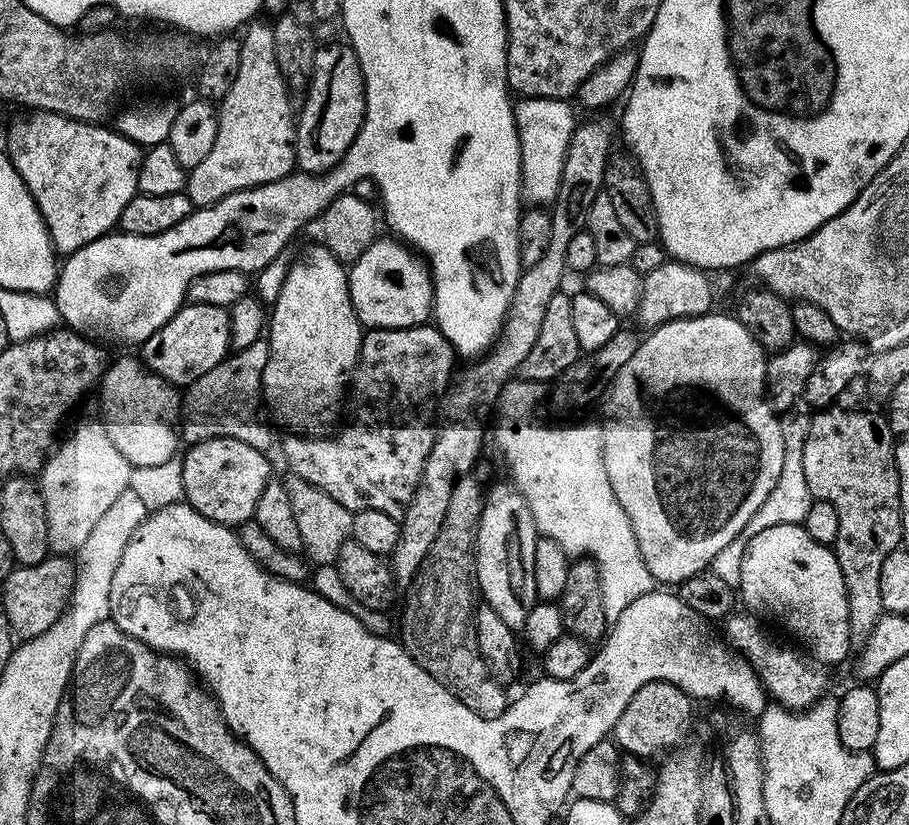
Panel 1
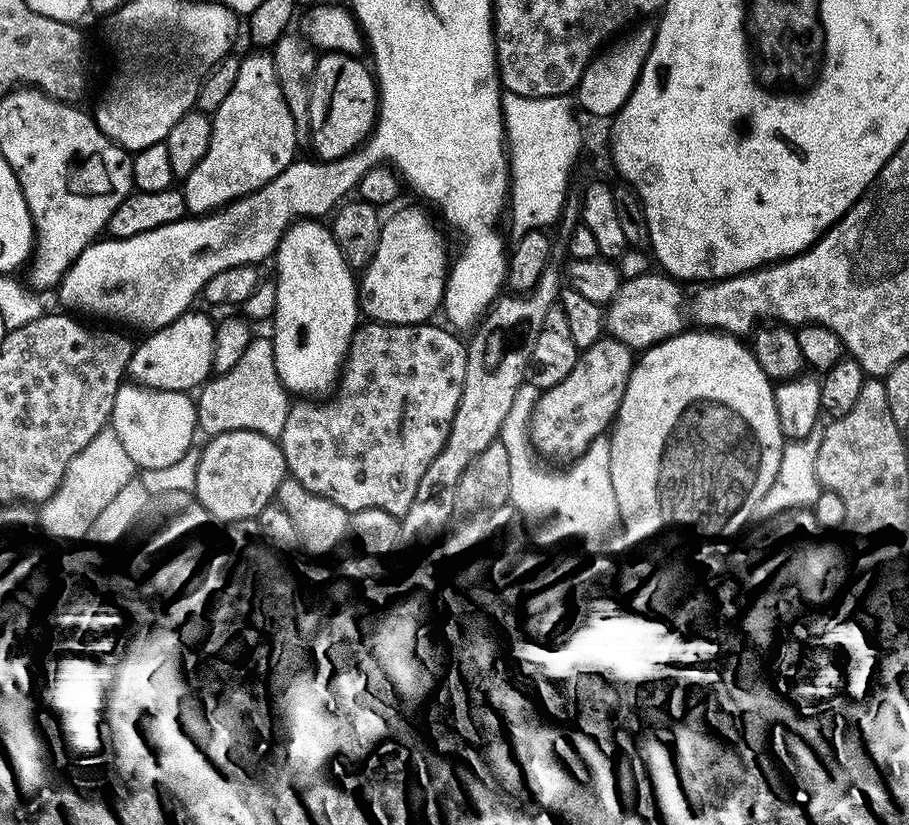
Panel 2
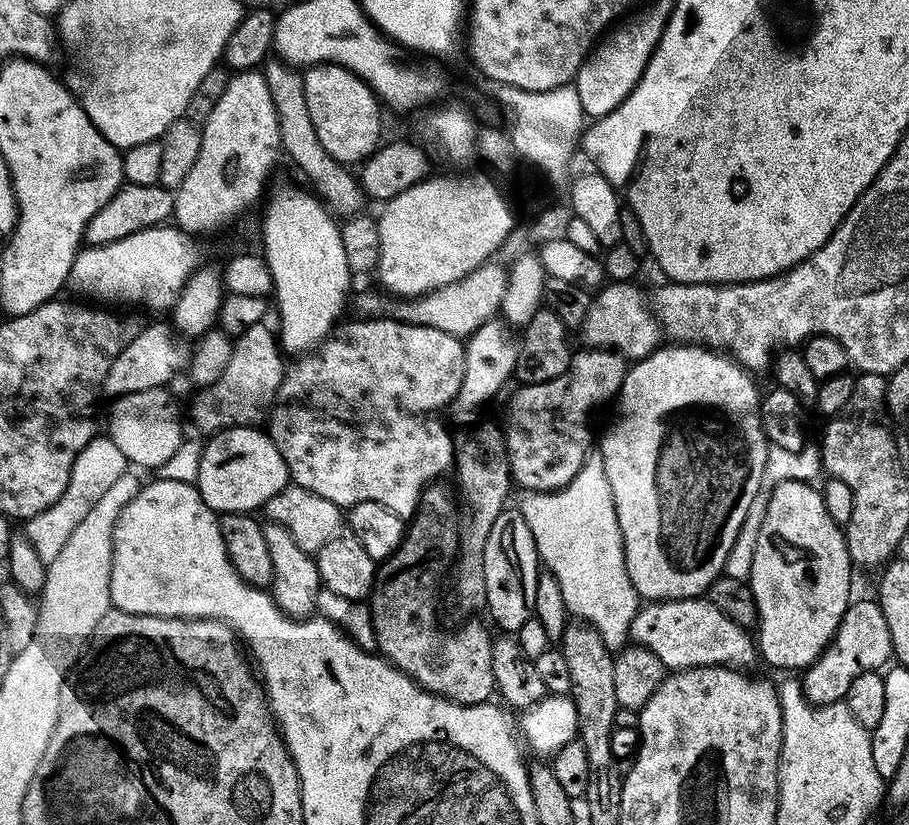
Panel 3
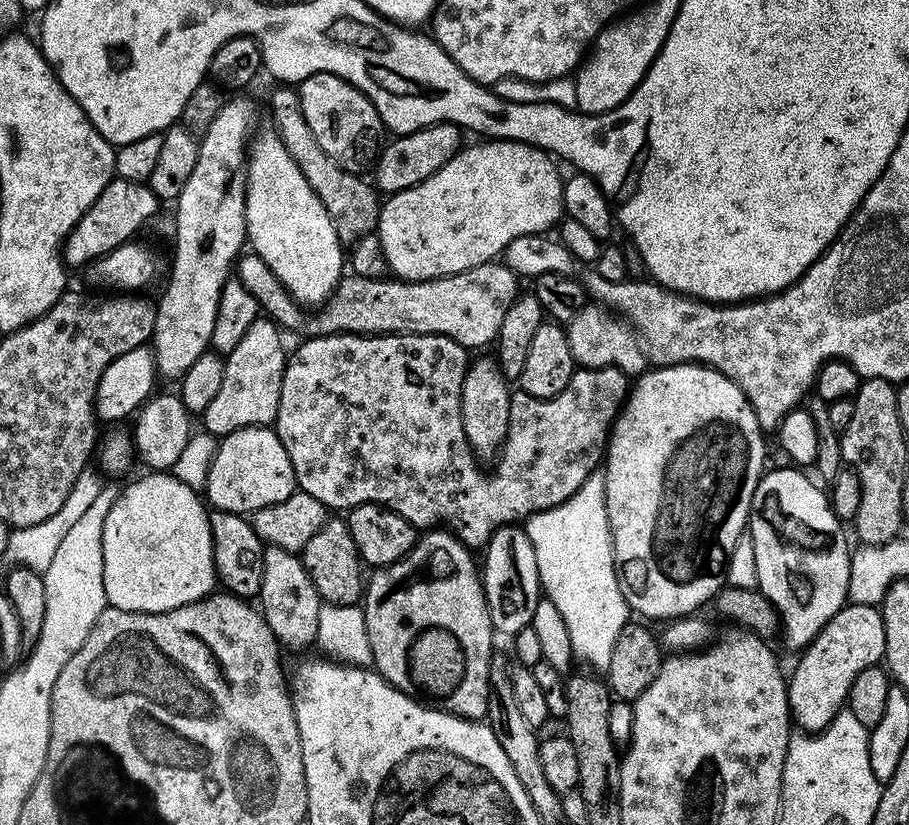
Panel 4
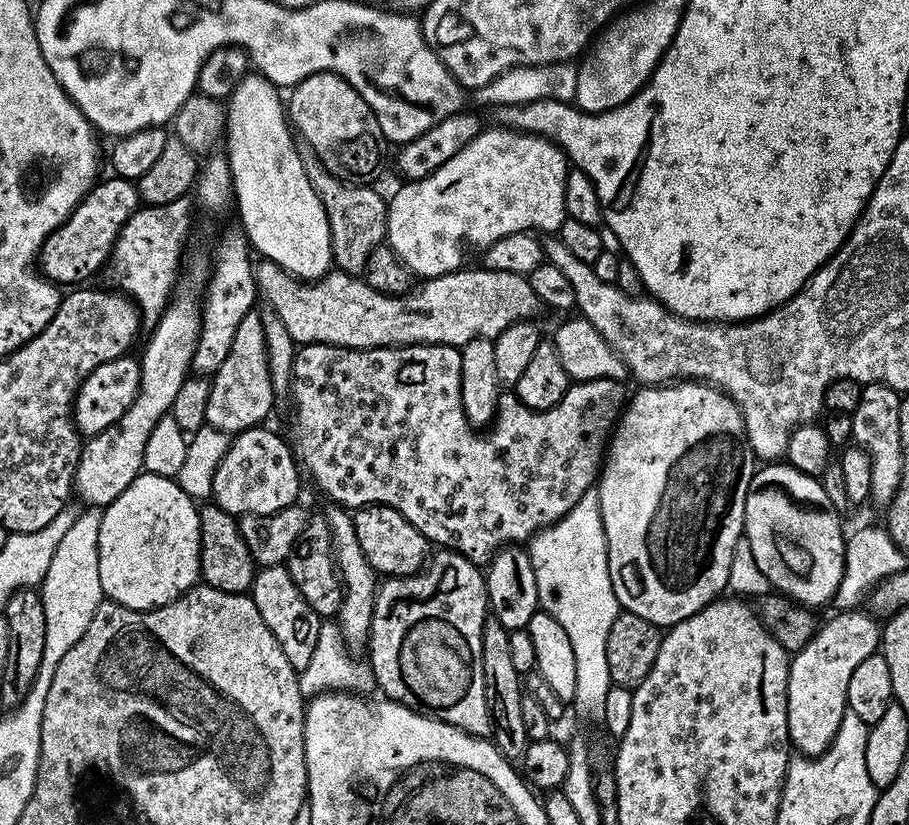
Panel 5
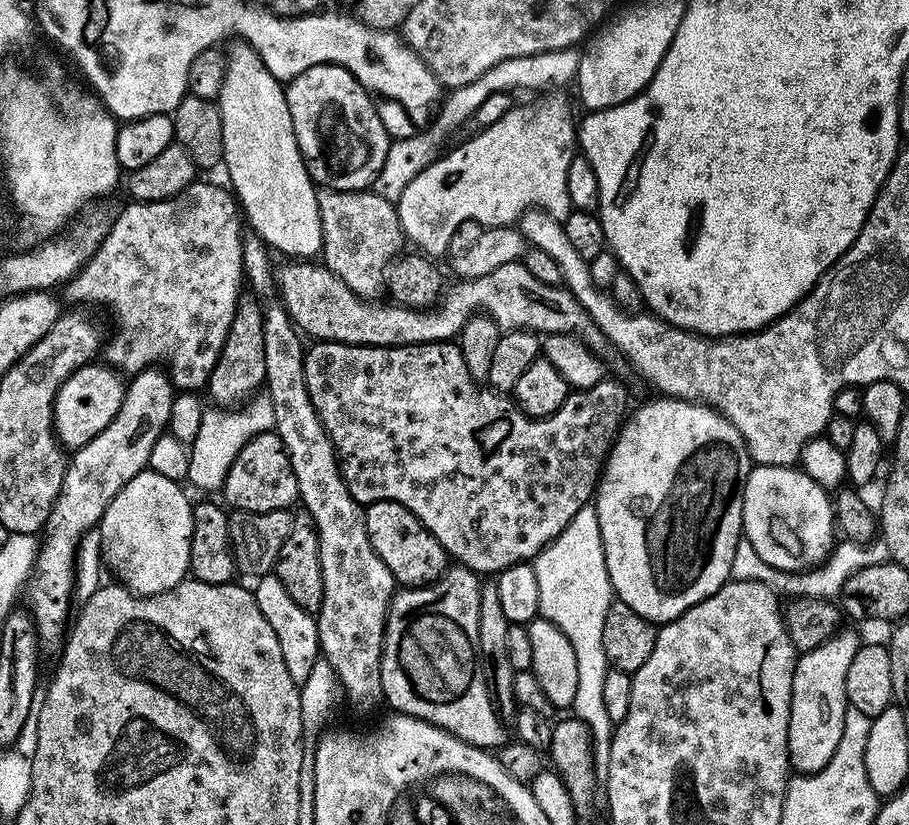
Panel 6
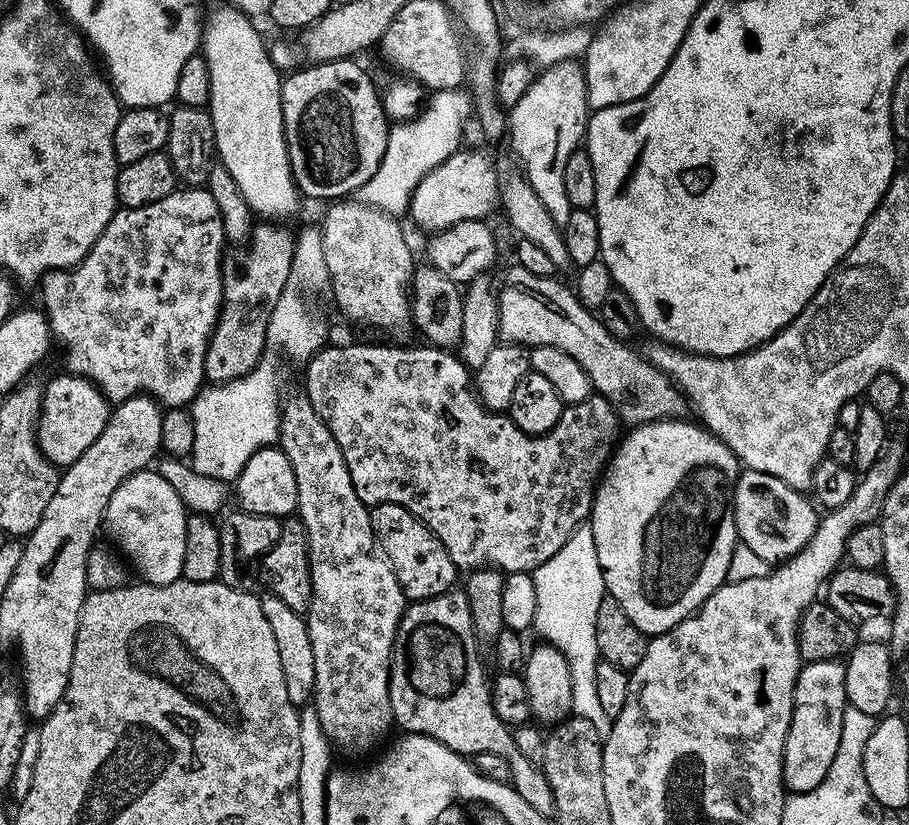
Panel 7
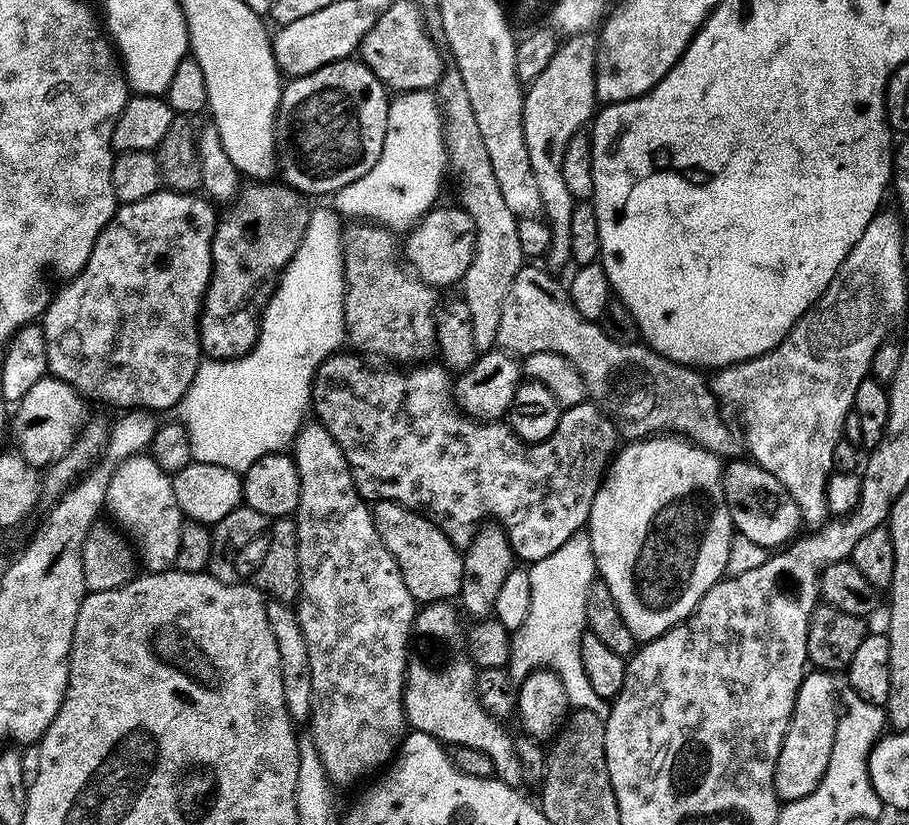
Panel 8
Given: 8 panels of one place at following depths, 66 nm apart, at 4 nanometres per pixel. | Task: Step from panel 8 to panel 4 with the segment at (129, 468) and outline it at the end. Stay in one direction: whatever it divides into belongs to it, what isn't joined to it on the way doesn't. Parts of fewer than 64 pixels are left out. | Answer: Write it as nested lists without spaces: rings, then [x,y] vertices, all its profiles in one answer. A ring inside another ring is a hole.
[[[152,470],[141,480],[124,484],[120,496],[106,516],[102,529],[102,578],[111,607],[131,612],[169,612],[213,595],[217,587],[216,567],[210,538],[209,509],[197,489],[178,482],[164,470]]]

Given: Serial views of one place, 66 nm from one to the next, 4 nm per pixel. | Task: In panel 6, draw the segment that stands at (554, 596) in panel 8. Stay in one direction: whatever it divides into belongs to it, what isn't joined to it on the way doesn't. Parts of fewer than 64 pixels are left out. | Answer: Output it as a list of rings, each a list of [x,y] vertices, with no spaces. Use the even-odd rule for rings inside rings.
[[[589,506],[578,510],[578,514],[574,514],[570,526],[566,526],[566,530],[562,530],[562,534],[558,534],[558,538],[554,538],[548,547],[543,548],[536,555],[534,567],[538,578],[539,615],[543,619],[554,622],[554,626],[558,626],[558,630],[562,630],[562,634],[566,634],[566,638],[570,638],[578,658],[578,694],[574,705],[575,719],[581,720],[591,730],[593,741],[611,741],[614,725],[609,715],[606,714],[605,703],[602,699],[602,690],[605,688],[606,676],[609,671],[606,650],[602,650],[602,626],[606,626],[606,614],[614,603],[614,593],[612,583],[608,581],[606,558],[604,557],[604,547],[602,546],[595,507]]]

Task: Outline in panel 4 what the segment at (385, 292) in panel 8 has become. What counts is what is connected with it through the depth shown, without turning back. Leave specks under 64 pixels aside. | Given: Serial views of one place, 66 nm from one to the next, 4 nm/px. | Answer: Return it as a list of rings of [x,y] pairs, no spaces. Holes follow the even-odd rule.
[[[276,86],[272,97],[268,100],[268,108],[272,111],[274,131],[279,136],[282,146],[290,153],[290,158],[298,162],[298,170],[306,174],[306,182],[310,182],[310,190],[318,194],[322,206],[326,206],[326,214],[334,222],[334,230],[338,234],[341,245],[351,246],[364,236],[375,233],[380,223],[381,197],[377,189],[363,175],[348,172],[318,142],[314,139],[314,133],[310,126],[306,126],[306,116],[302,114],[302,102],[299,91],[292,86]]]

